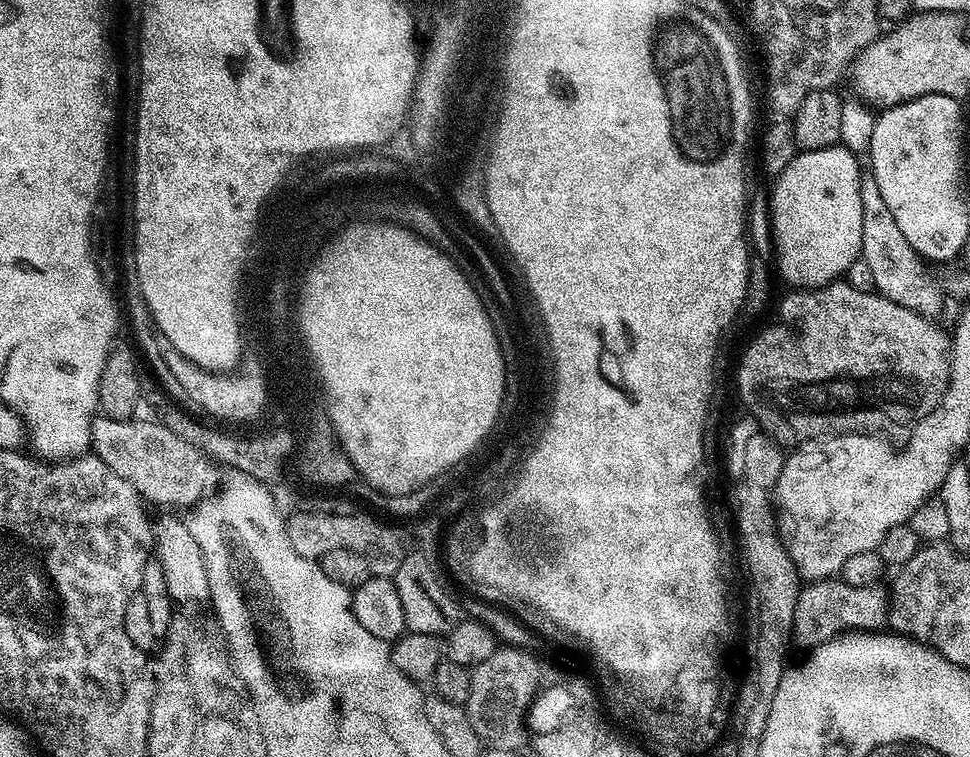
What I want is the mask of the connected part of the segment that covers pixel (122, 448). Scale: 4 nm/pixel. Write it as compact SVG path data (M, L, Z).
M103 414L97 415L92 422L91 451L106 462L118 478L130 482L149 505L165 504L168 510L199 505L216 484L217 465L194 450L194 446L182 442L178 434L170 434L170 430L155 419L136 419L115 420Z

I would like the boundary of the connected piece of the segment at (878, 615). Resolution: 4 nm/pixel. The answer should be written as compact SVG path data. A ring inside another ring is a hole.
M839 578L810 582L801 587L800 597L794 606L792 638L795 647L813 650L841 634L883 629L888 623L889 593L882 589L883 587L874 584L850 586Z

